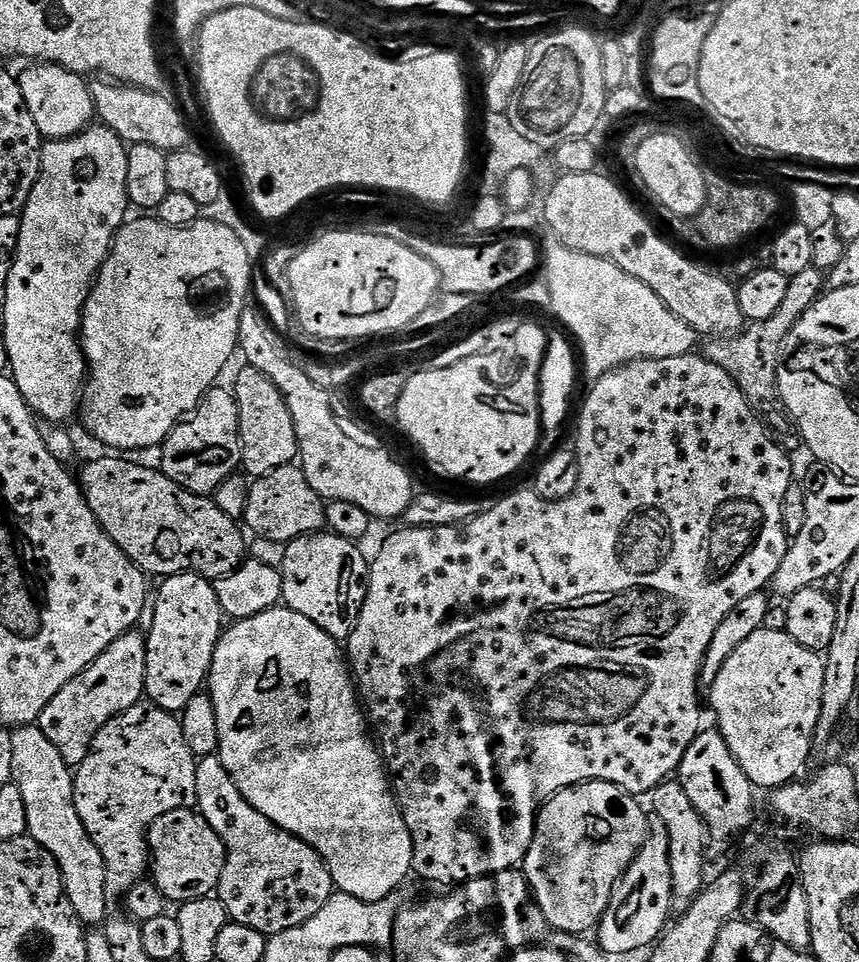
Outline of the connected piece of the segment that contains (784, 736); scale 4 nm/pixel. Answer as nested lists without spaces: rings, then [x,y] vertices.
[[[763,627],[750,634],[750,638],[746,638],[746,642],[742,642],[742,646],[738,646],[730,658],[726,658],[726,666],[718,670],[718,678],[710,690],[712,708],[716,711],[714,724],[729,746],[730,754],[757,789],[782,788],[785,784],[793,783],[804,767],[809,767],[812,739],[822,706],[823,681],[824,662],[821,653],[802,647],[787,632],[775,632]]]

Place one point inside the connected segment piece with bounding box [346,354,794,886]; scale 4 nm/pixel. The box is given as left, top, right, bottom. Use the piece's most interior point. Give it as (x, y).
(542, 644)

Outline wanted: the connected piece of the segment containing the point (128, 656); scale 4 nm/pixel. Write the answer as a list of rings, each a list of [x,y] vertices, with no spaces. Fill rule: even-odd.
[[[133,630],[122,634],[105,652],[98,654],[96,661],[90,666],[86,666],[84,672],[79,672],[66,686],[62,686],[62,690],[58,690],[58,694],[54,694],[54,698],[46,706],[46,710],[42,710],[38,726],[46,734],[46,738],[50,738],[50,742],[54,742],[54,746],[58,746],[58,754],[62,754],[64,760],[79,766],[86,758],[98,730],[102,730],[102,726],[106,726],[106,722],[122,715],[126,710],[130,710],[135,704],[139,704],[145,699],[147,645],[148,642],[143,631]]]

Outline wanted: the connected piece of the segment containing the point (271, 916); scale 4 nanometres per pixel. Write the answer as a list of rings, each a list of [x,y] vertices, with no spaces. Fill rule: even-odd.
[[[219,755],[205,756],[196,765],[196,808],[200,815],[206,818],[206,822],[210,822],[210,826],[214,826],[214,830],[220,835],[224,843],[226,855],[218,889],[218,899],[224,903],[224,909],[228,912],[231,923],[250,926],[250,930],[258,930],[263,936],[277,936],[310,918],[314,918],[314,914],[318,914],[318,910],[322,910],[322,906],[326,906],[326,902],[334,895],[332,875],[328,873],[328,868],[324,865],[324,859],[306,842],[302,842],[294,834],[282,830],[274,822],[270,822],[270,818],[266,818],[266,814],[258,814],[258,810],[254,810],[254,806],[250,806],[250,802],[246,802],[246,798],[242,798],[238,786],[234,786],[234,782],[230,778],[230,774],[226,774],[226,766],[222,766]]]

